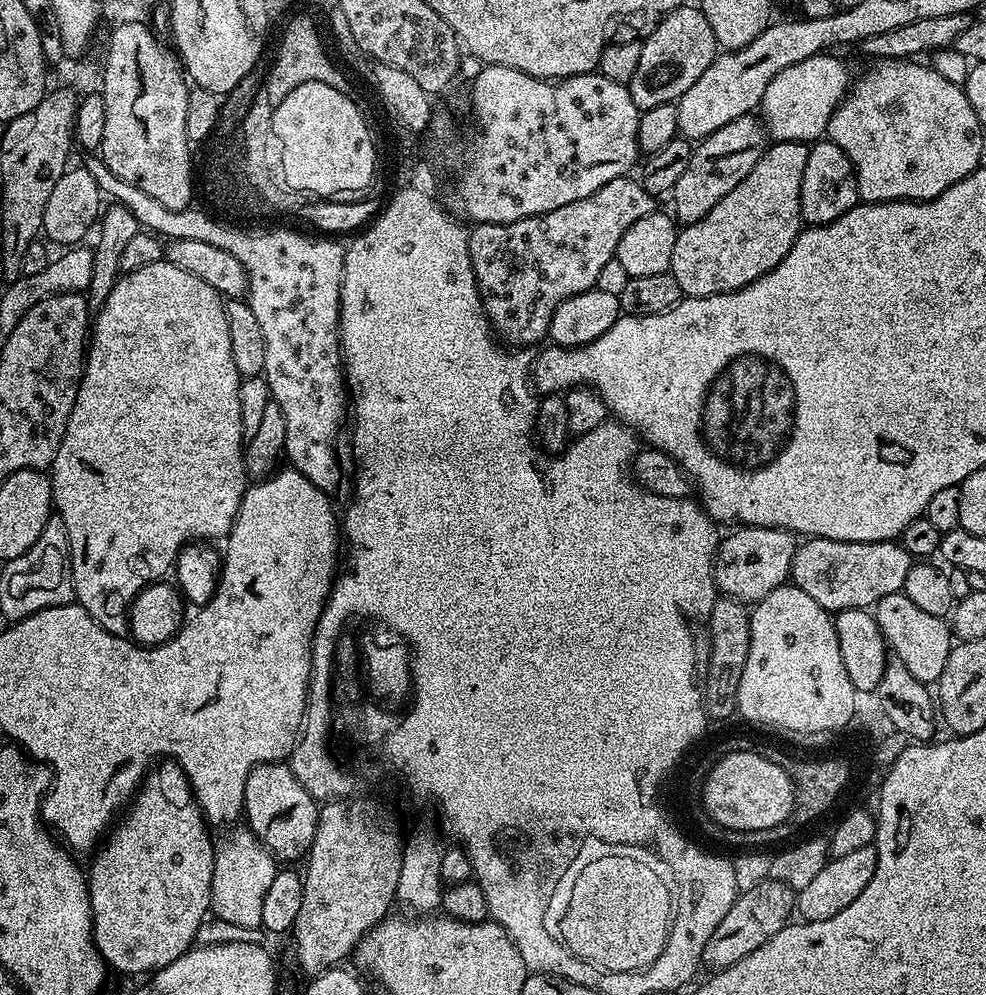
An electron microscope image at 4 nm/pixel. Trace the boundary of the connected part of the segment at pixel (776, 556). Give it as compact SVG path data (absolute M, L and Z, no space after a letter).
M740 526L729 532L732 533L721 539L716 550L714 575L717 589L745 606L754 606L759 600L766 598L770 590L781 588L789 579L798 547L797 537L784 528L762 526Z

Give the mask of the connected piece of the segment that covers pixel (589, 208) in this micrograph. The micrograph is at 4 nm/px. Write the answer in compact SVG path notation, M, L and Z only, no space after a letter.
M631 175L614 178L614 182L606 182L606 186L594 190L590 198L570 202L570 206L558 206L558 210L550 210L541 216L527 216L509 224L478 224L469 231L470 262L484 313L488 316L493 333L505 345L539 345L539 340L548 336L548 327L558 306L566 302L566 298L574 298L574 294L595 288L602 266L615 257L622 234L626 234L638 218L646 218L646 214L654 210L652 195L639 179L632 179Z

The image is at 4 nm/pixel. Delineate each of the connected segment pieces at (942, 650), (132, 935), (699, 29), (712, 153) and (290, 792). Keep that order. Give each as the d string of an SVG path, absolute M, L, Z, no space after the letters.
M903 591L886 594L886 598L882 598L874 605L874 615L876 627L880 629L880 634L884 637L885 645L890 649L891 655L902 658L902 666L906 666L906 670L910 670L910 674L914 674L914 678L918 678L924 684L931 685L939 680L954 643L949 621L942 616L926 614L926 610L918 610L918 606L914 606L914 602L910 602L910 598L906 598Z
M157 763L144 777L139 792L118 823L95 849L91 857L92 869L89 867L86 872L92 907L92 937L98 954L111 971L113 968L128 976L143 977L170 966L170 962L196 944L198 926L202 926L212 906L217 849L214 844L212 848L212 836L208 831L210 825L204 819L179 764Z
M681 6L659 17L652 33L642 40L642 59L638 70L628 84L630 98L638 109L653 108L663 104L676 104L698 78L702 78L706 66L714 62L718 55L718 45L710 22L700 13L699 7Z
M749 114L730 122L727 126L722 126L722 130L714 130L706 139L699 141L692 151L690 163L686 166L682 178L678 178L676 185L672 187L670 199L672 199L671 215L675 217L681 225L693 224L699 218L704 217L710 212L734 188L746 178L757 164L766 144L766 129L755 115Z
M287 763L260 764L246 778L243 819L280 862L303 861L314 842L320 808L316 797L304 789Z

